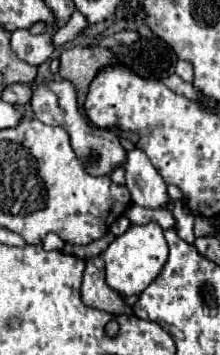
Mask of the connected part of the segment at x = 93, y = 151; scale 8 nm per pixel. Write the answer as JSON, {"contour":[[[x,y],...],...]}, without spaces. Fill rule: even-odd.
{"contour":[[[53,79],[53,81],[43,81],[39,85],[33,85],[31,107],[33,107],[33,113],[35,113],[35,117],[39,121],[43,121],[47,125],[59,125],[59,127],[63,127],[69,133],[71,147],[73,147],[77,159],[81,161],[81,165],[85,167],[85,171],[89,175],[105,177],[113,169],[125,165],[127,151],[123,149],[119,137],[113,131],[109,131],[109,129],[99,129],[95,125],[93,127],[89,125],[89,121],[79,113],[77,93],[75,93],[75,87],[69,81]]]}

